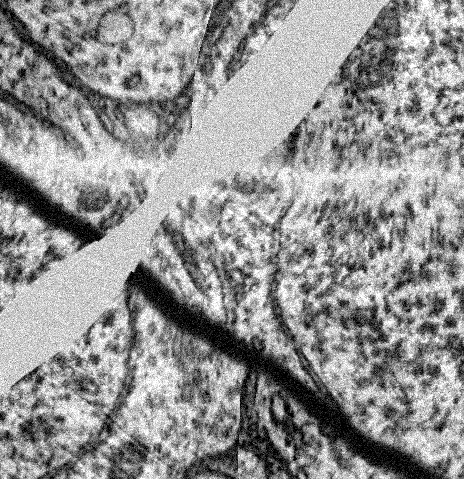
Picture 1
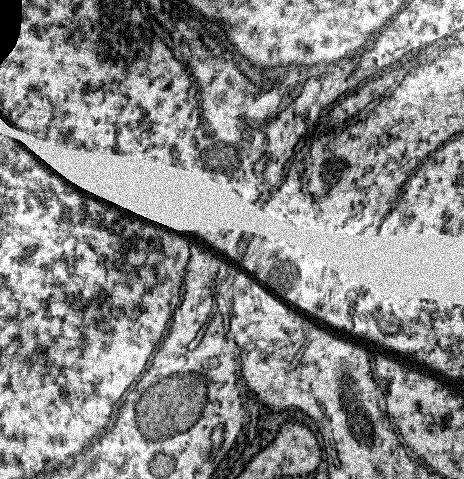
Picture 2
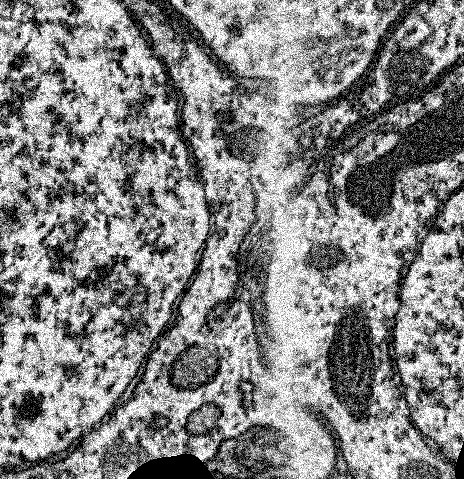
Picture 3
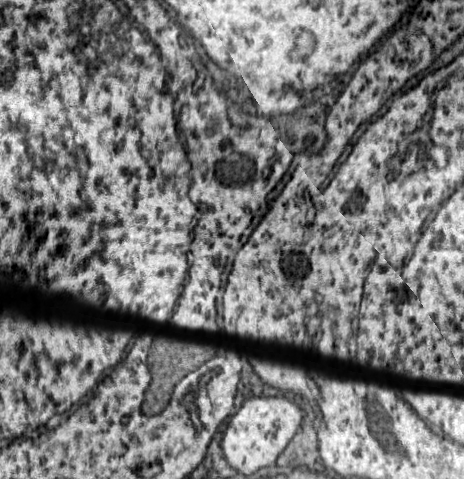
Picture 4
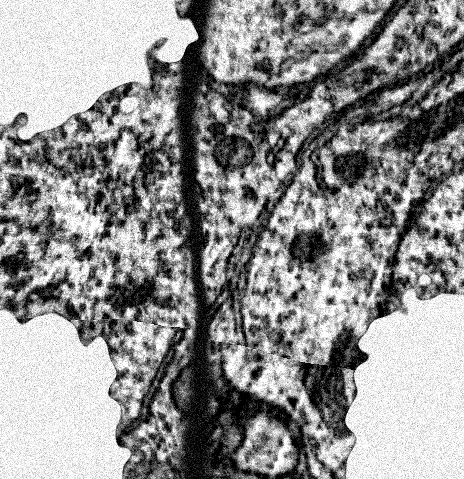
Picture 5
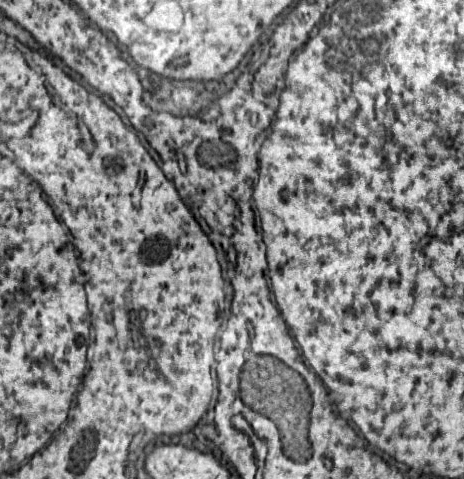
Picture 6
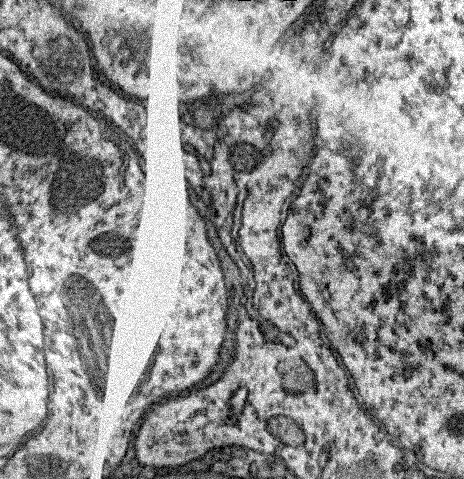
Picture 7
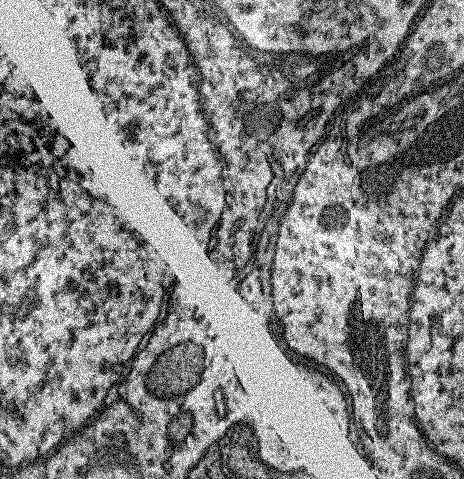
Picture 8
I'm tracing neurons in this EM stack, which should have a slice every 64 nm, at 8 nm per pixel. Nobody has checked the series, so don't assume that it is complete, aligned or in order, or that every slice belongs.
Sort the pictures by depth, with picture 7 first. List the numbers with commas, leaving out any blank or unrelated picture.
7, 3, 8, 5, 2, 1, 6, 4

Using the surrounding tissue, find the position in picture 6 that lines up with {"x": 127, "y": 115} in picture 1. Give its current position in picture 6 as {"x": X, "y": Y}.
{"x": 169, "y": 91}

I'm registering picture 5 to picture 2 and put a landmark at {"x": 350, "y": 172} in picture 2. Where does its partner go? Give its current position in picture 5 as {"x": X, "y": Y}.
{"x": 363, "y": 172}

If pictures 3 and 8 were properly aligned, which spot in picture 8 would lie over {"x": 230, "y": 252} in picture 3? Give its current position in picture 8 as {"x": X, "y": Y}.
{"x": 245, "y": 231}

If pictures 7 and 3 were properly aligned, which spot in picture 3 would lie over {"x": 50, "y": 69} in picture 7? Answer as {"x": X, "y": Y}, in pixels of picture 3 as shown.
{"x": 417, "y": 77}

